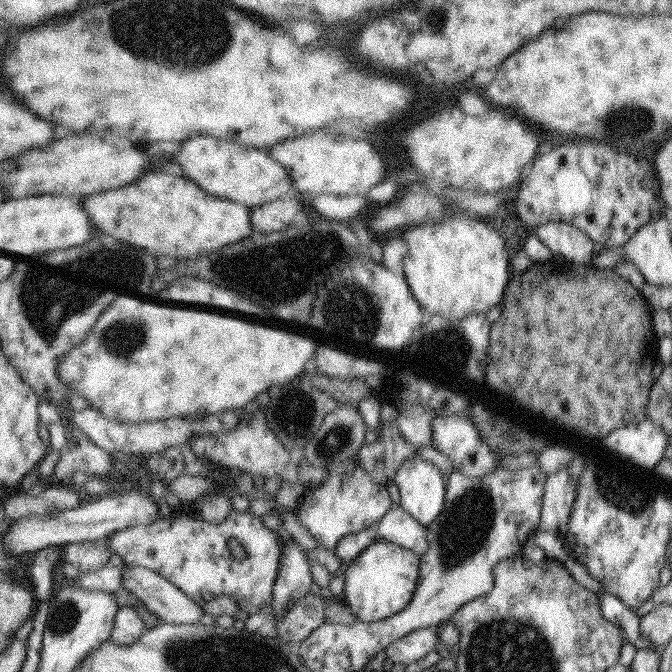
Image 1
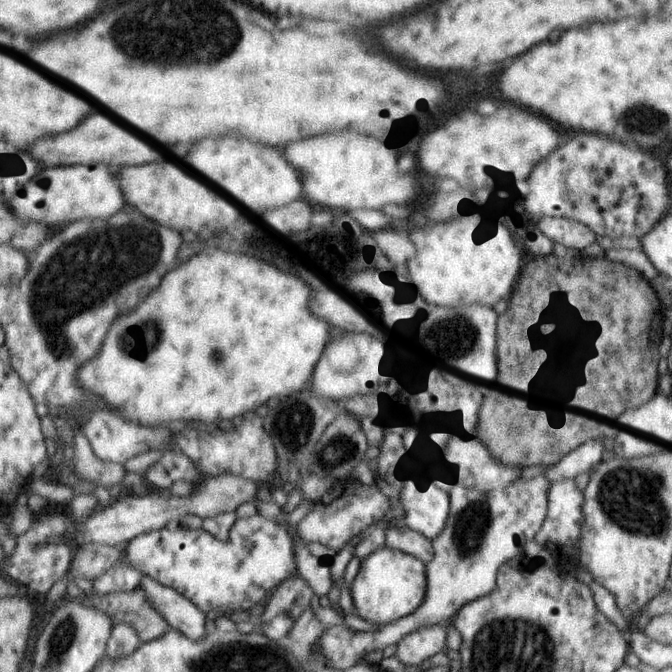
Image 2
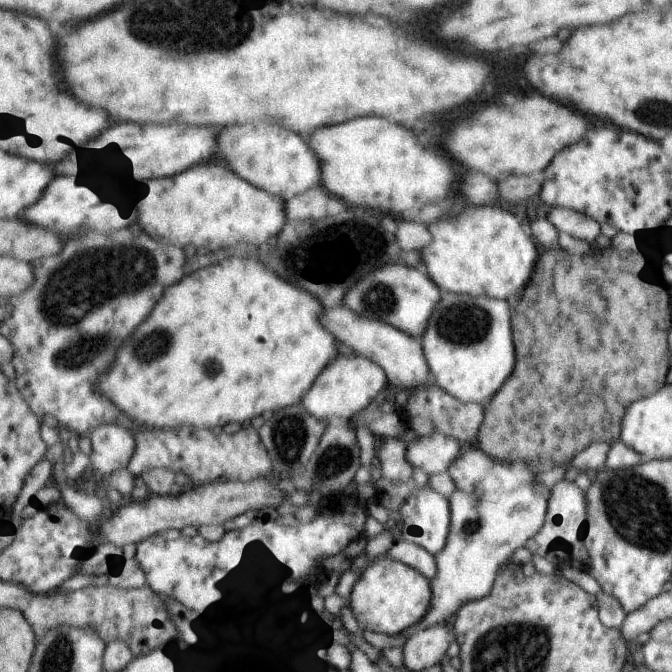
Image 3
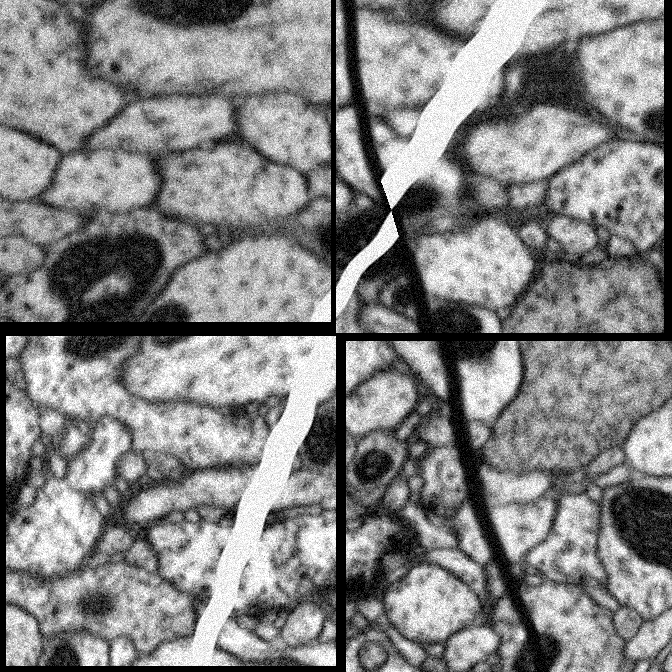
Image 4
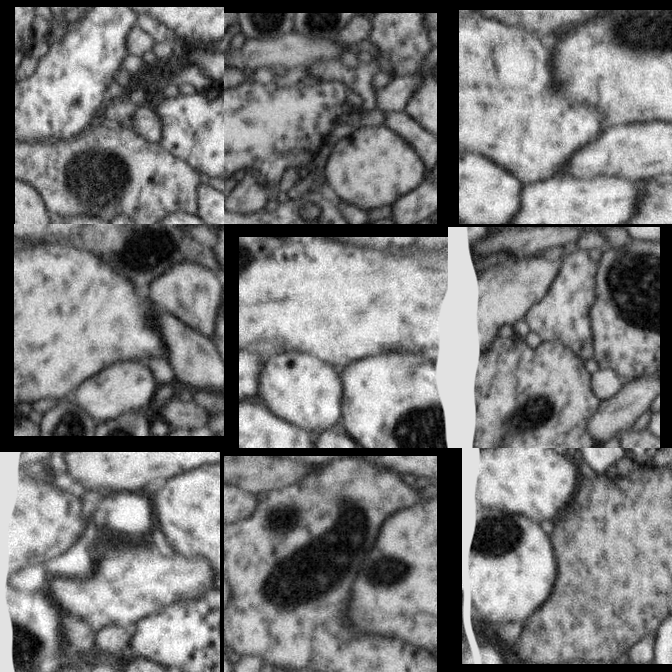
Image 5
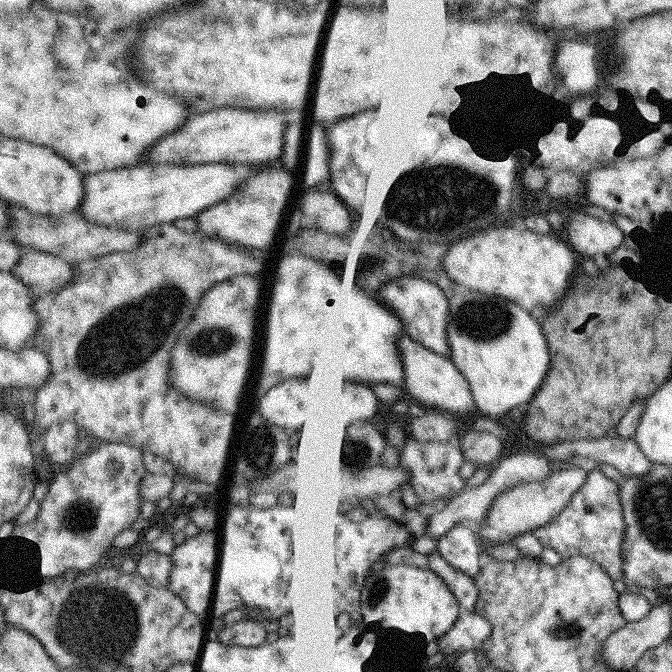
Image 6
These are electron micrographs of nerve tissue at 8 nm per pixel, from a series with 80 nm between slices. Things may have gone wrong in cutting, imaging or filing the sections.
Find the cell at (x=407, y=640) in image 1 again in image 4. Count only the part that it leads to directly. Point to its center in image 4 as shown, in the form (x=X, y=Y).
(x=470, y=645)

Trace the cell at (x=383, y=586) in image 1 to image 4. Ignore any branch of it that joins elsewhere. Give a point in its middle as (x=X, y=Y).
(x=427, y=604)

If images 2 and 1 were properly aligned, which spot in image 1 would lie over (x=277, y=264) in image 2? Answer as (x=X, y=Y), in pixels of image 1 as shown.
(x=262, y=295)

